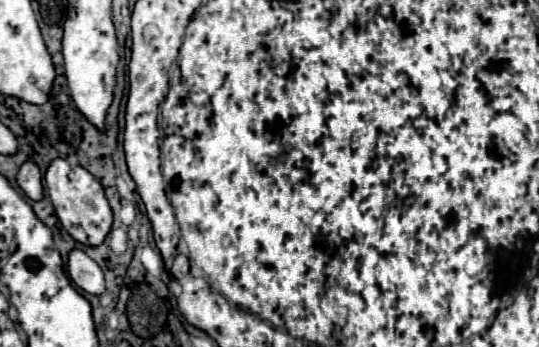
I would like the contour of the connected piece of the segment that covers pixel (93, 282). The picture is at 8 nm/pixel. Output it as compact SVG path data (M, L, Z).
M72 250L68 256L68 276L70 280L88 294L102 294L106 290L104 286L104 274L100 266L86 256L82 250Z

